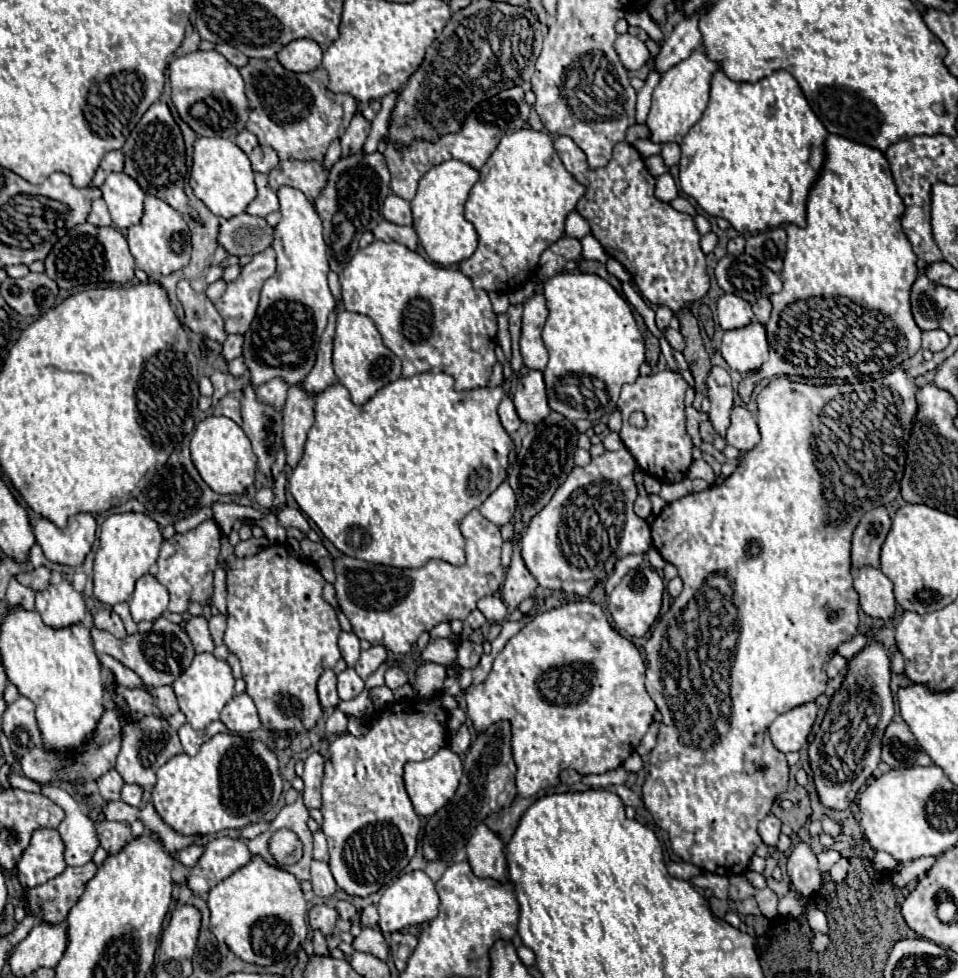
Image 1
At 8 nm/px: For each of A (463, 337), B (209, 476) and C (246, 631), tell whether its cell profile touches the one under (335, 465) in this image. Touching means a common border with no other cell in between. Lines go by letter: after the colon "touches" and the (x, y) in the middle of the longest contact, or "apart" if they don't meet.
A: touches (448, 375)
B: apart
C: apart

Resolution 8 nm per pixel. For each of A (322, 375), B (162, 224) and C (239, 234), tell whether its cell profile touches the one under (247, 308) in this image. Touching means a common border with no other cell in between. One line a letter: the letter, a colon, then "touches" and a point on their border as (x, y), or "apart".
A: apart
B: apart
C: touches (262, 250)

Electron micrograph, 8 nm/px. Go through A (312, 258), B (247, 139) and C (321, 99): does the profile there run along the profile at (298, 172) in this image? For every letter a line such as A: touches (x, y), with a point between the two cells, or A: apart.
A: touches (298, 189)
B: apart
C: touches (300, 160)

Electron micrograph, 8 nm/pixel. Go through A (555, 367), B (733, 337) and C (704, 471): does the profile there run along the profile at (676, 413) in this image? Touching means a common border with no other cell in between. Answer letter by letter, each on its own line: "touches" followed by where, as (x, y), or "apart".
A: touches (622, 388)
B: apart
C: touches (688, 467)

